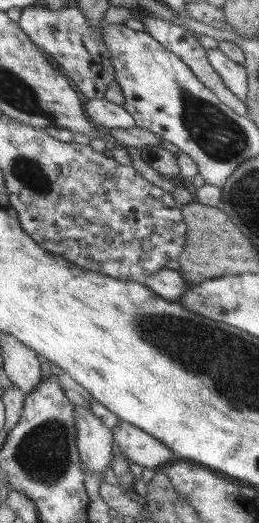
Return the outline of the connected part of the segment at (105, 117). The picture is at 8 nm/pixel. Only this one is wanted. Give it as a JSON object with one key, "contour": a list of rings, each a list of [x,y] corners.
{"contour":[[[105,97],[88,100],[83,105],[87,118],[99,127],[110,128],[133,128],[136,126],[133,115],[122,106],[109,102]]]}

